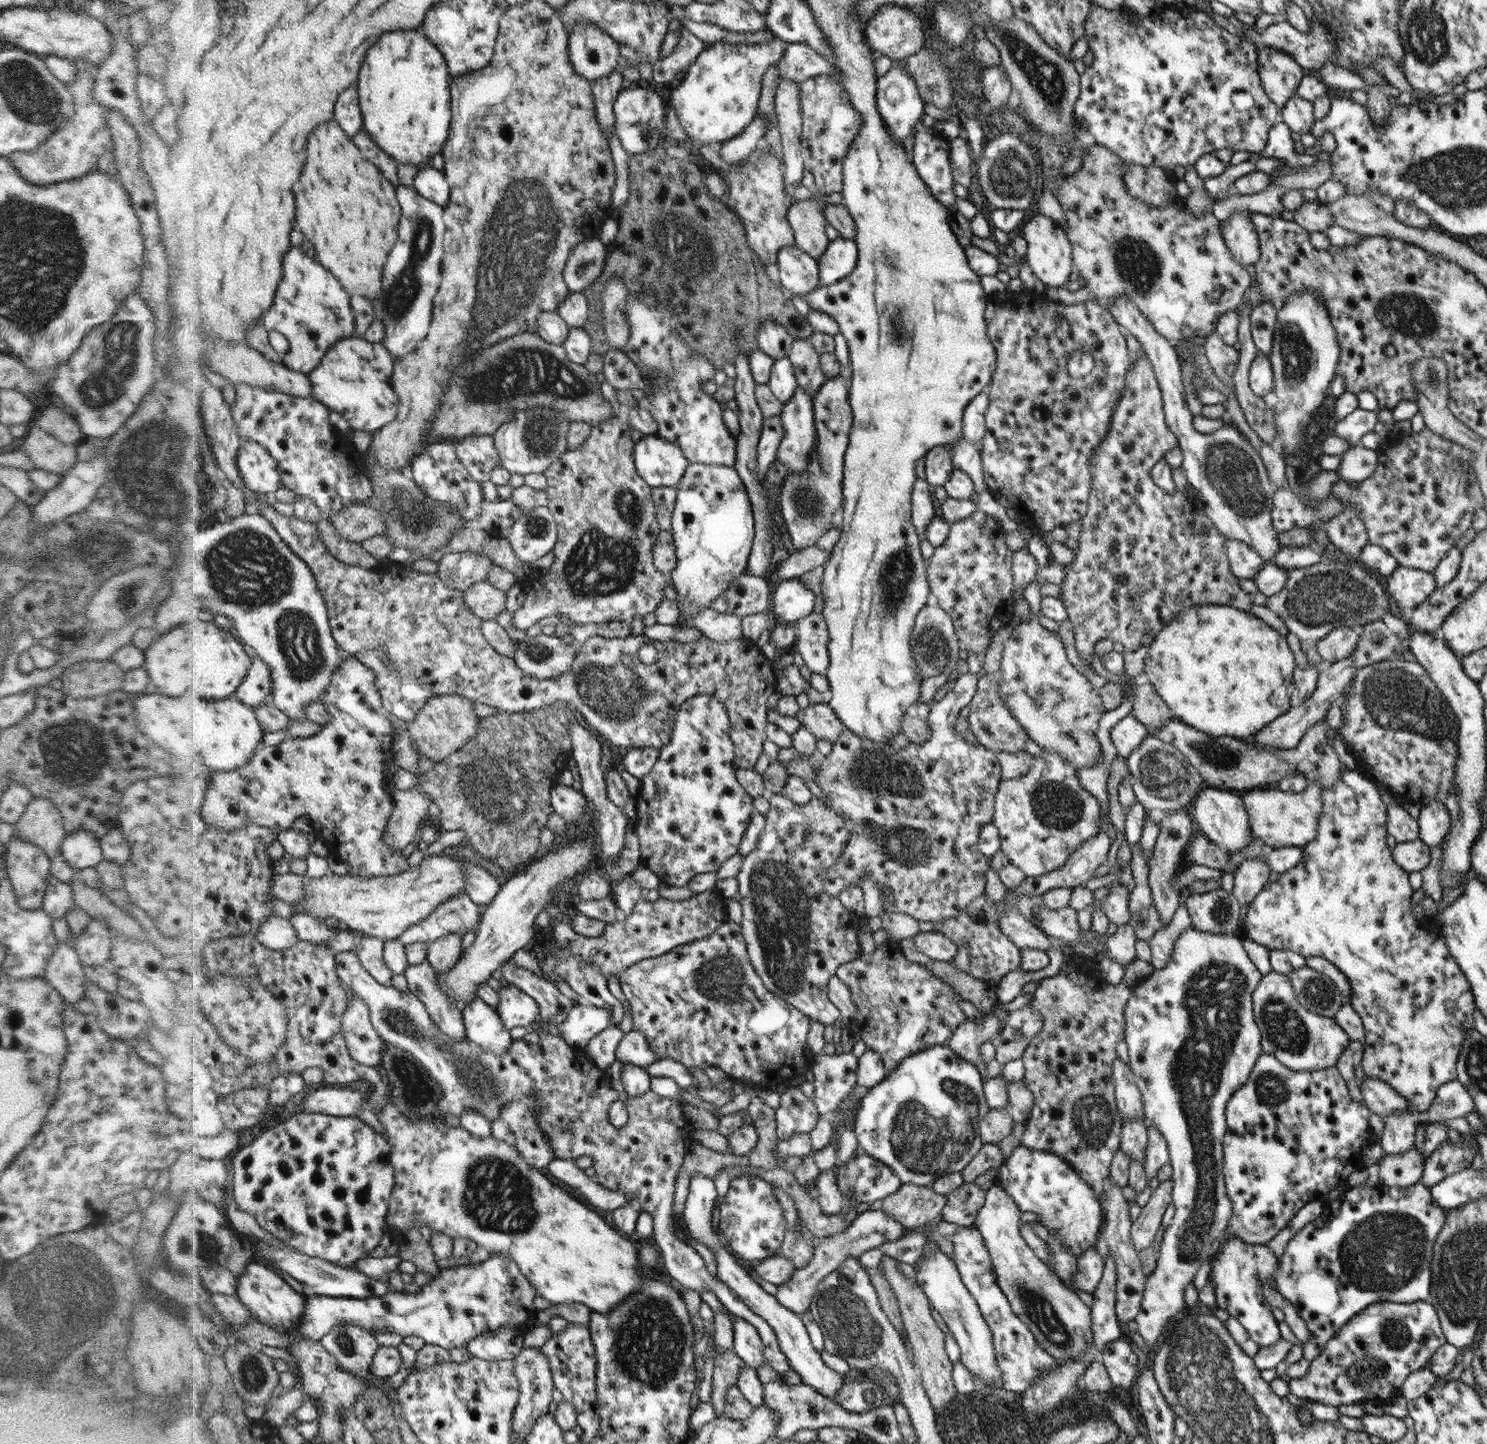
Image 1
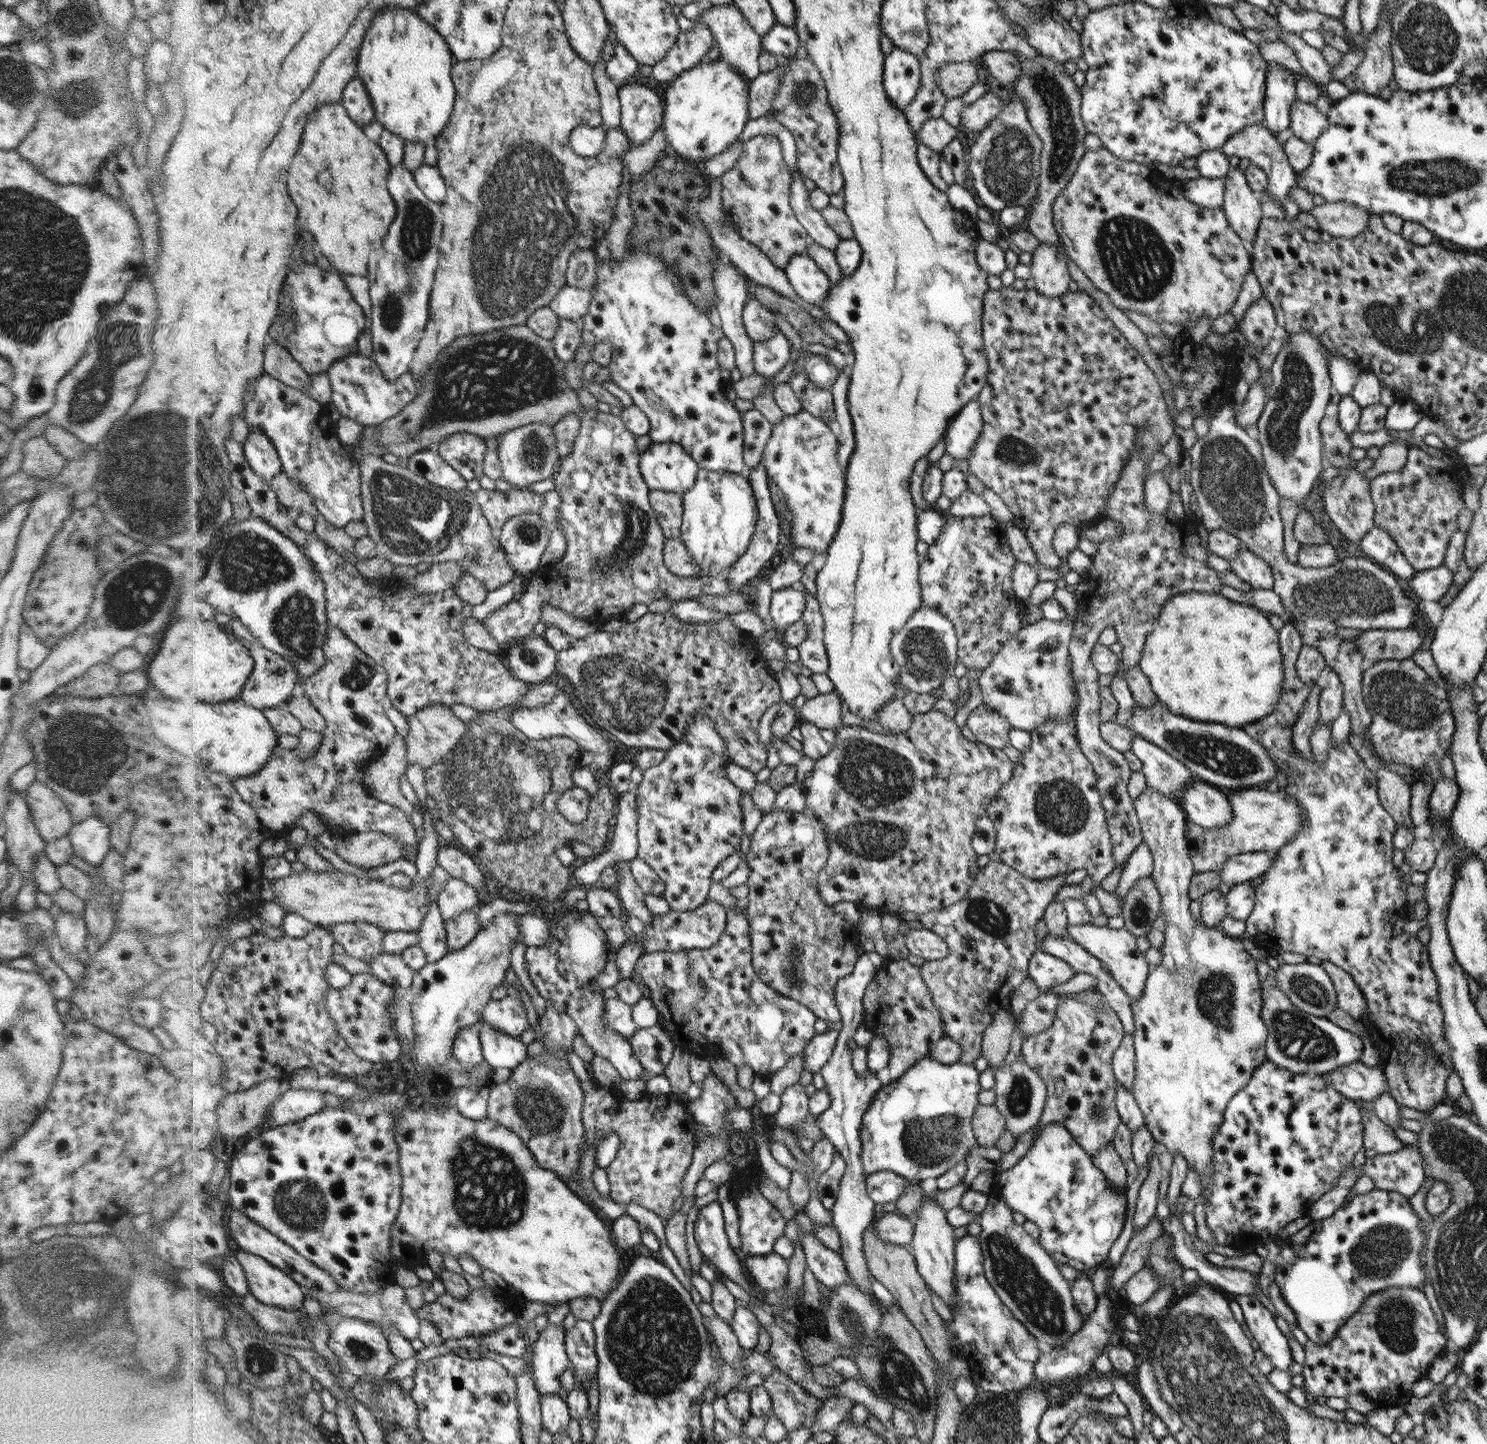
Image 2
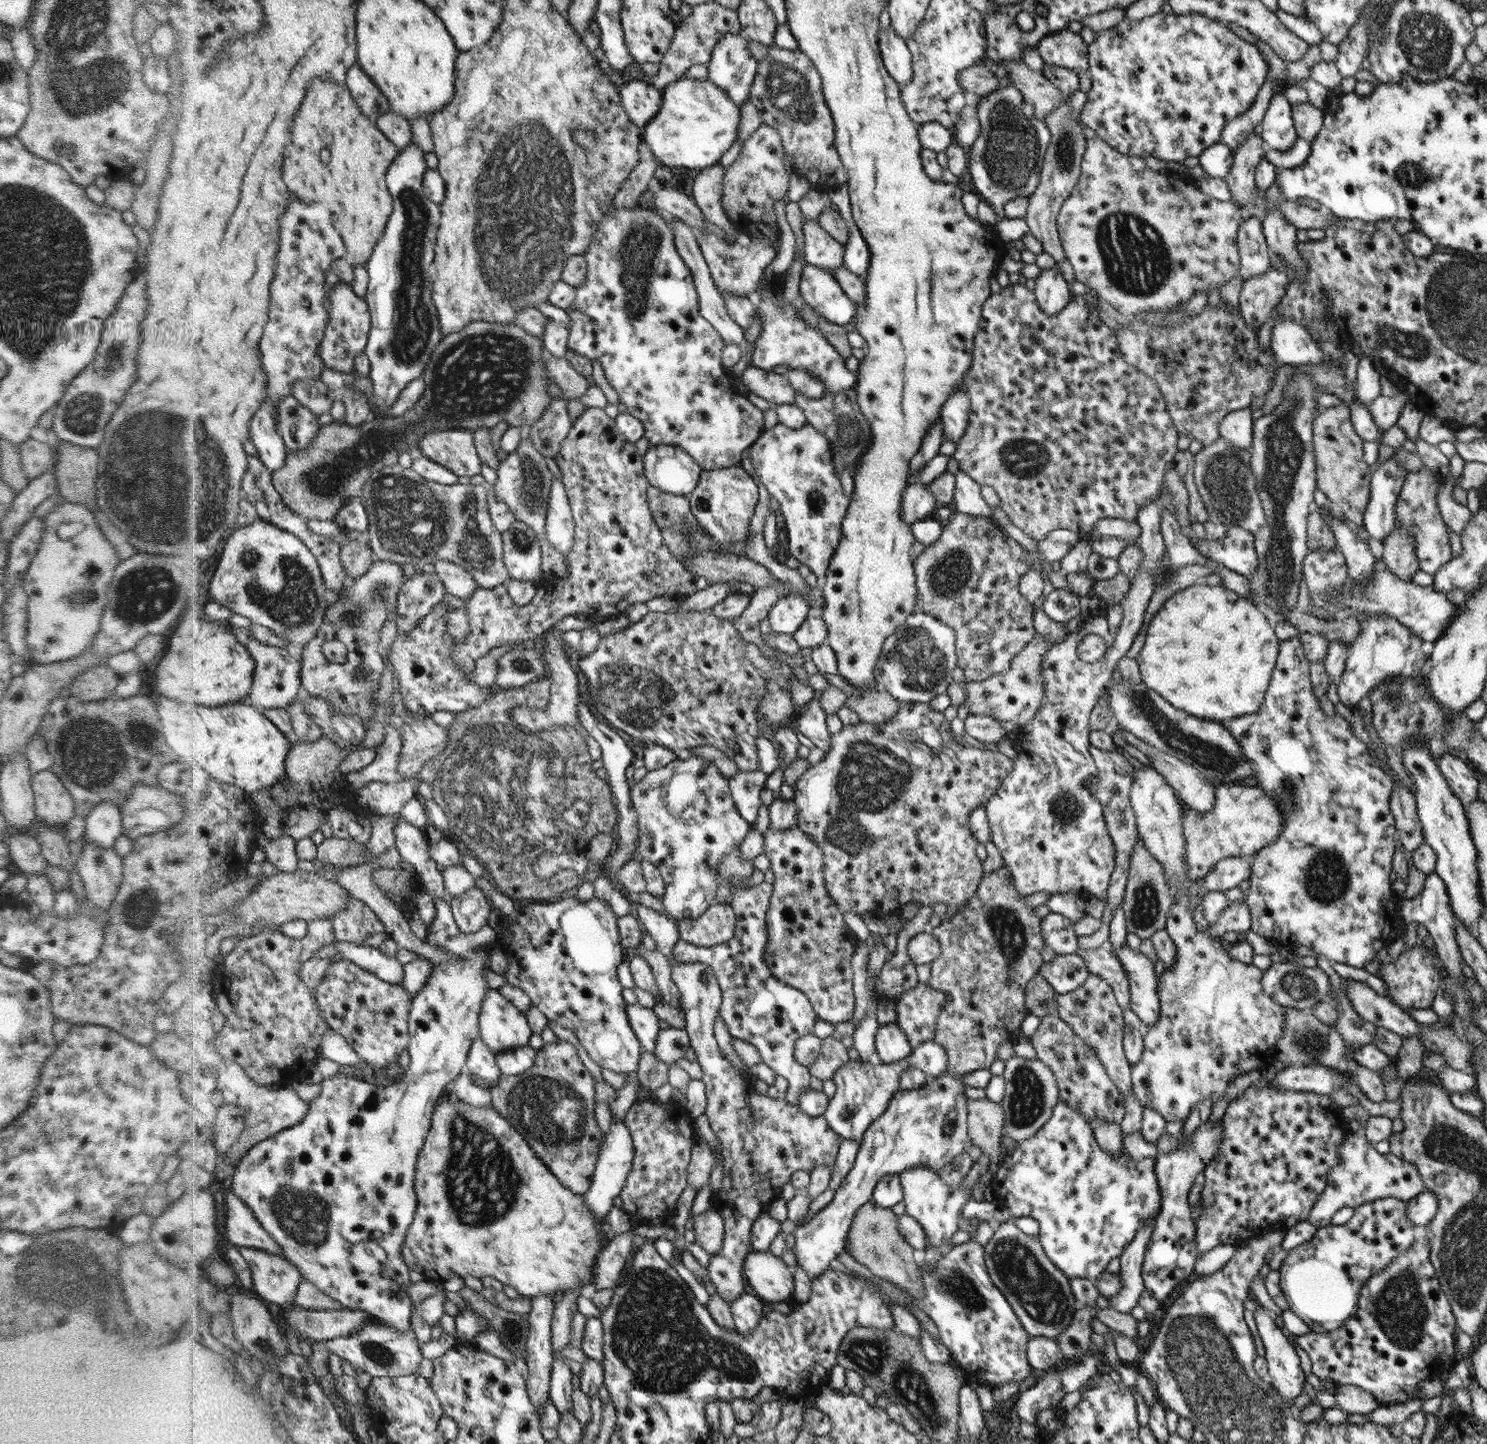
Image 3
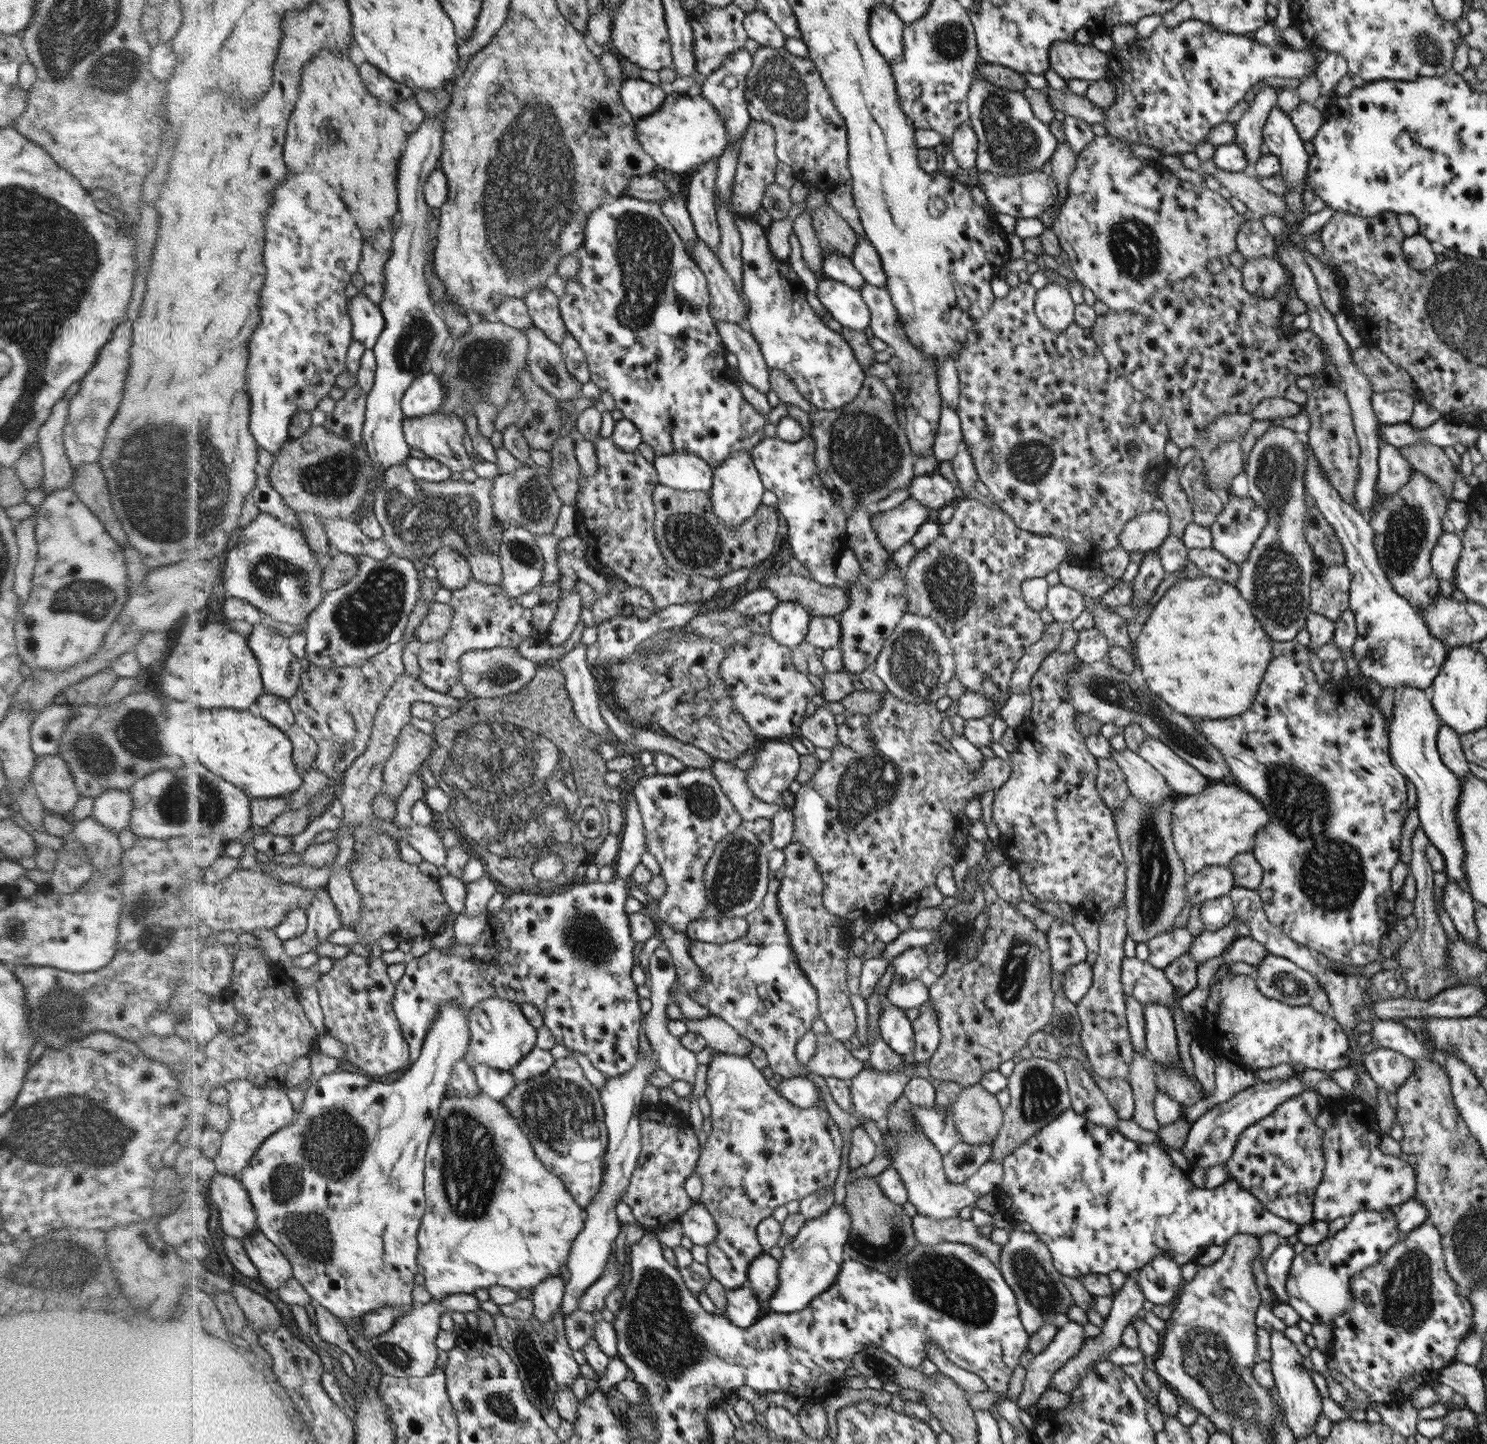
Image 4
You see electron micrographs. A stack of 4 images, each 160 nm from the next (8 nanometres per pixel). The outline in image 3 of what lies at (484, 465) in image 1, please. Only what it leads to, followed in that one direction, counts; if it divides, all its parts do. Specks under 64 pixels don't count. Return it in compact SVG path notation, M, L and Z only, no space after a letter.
M451 429L430 433L420 443L421 452L458 477L481 474L481 461L473 431Z

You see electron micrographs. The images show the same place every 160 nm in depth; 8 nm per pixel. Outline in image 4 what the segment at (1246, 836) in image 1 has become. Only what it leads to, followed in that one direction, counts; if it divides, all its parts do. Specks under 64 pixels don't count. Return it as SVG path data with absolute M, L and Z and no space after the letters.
M1146 735L1137 753L1166 779L1175 796L1198 795L1210 784L1196 767L1161 740Z

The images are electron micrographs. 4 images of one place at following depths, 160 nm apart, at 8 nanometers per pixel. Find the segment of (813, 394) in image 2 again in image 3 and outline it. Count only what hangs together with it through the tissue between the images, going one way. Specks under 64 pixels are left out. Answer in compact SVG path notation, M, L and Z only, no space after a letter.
M853 390L846 393L840 392L836 398L832 394L825 394L818 400L806 398L804 393L795 393L795 405L802 410L807 423L818 432L822 432L830 442L830 452L833 454L832 464L836 472L841 475L847 467L853 477L856 474L856 465L860 464L860 457L872 446L871 424L864 417L859 400L853 396Z

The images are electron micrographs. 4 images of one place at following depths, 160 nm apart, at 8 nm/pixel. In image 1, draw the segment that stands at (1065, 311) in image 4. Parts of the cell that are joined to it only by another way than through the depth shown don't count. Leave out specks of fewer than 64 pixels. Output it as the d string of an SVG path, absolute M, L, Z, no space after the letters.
M1034 212L1025 220L1022 226L1022 236L1026 239L1028 248L1024 258L1034 274L1045 284L1046 288L1064 286L1068 276L1072 274L1074 264L1072 264L1073 244L1069 241L1068 234L1064 234L1062 225L1042 213Z

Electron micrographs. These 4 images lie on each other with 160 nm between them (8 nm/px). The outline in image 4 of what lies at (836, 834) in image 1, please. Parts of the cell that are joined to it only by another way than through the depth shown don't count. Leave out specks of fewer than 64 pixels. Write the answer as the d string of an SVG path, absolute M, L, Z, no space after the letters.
M795 840L781 848L784 861L784 878L780 884L778 902L780 912L783 912L784 920L787 920L788 938L792 940L792 953L796 955L796 961L800 969L807 975L808 982L812 983L818 994L819 1016L826 1024L828 1033L836 1040L850 1040L856 1034L856 1020L854 1020L854 1010L850 1004L850 992L846 988L846 964L850 959L850 954L844 950L840 944L840 931L842 920L838 916L831 914L823 905L824 882L817 862L811 852L802 843Z

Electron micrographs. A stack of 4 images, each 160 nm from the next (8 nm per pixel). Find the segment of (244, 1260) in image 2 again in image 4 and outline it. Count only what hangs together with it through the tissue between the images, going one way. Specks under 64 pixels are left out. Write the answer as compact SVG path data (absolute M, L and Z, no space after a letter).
M259 1230L244 1242L250 1258L260 1269L261 1282L267 1288L284 1288L295 1277L291 1259L264 1231Z

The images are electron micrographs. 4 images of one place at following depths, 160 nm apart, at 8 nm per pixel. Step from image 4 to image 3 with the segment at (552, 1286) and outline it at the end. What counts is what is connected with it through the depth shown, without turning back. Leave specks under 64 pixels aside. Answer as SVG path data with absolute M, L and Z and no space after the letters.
M552 1294L531 1298L531 1310L526 1314L529 1335L526 1343L528 1356L527 1392L536 1413L542 1416L549 1396L551 1367L554 1356L551 1347L551 1318L555 1309Z

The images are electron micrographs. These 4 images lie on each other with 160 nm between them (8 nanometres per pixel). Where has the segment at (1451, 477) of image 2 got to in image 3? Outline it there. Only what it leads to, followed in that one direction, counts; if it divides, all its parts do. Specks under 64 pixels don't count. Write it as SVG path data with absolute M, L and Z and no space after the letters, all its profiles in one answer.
M1423 465L1422 470L1408 473L1406 480L1404 480L1404 486L1401 487L1400 492L1397 494L1395 504L1395 521L1414 535L1419 570L1431 575L1452 559L1447 526L1437 507L1437 496L1441 489L1441 480L1442 478L1439 475L1431 472Z

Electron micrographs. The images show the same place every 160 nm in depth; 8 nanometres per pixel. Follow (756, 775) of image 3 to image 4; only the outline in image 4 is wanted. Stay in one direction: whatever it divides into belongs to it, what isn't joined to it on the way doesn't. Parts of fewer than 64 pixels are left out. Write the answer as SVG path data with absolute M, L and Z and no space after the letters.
M713 758L710 770L715 774L723 793L734 805L744 822L754 822L759 818L772 818L780 809L788 807L762 802L748 786L745 770L738 769L731 762Z

